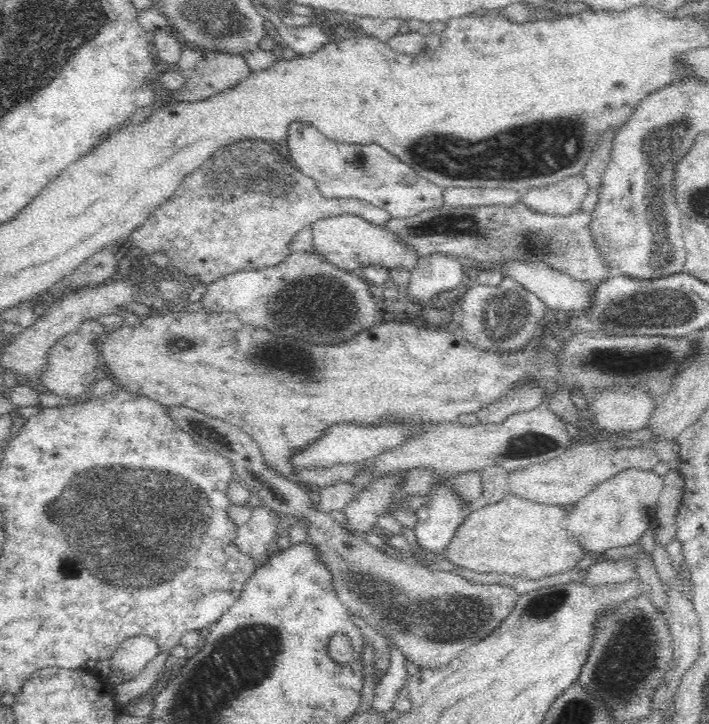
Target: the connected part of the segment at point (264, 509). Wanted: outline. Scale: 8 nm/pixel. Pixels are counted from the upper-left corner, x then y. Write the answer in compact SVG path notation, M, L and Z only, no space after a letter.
M266 505L250 508L251 517L237 528L234 542L242 553L256 559L271 552L277 538L276 527L286 520L283 517L276 519Z

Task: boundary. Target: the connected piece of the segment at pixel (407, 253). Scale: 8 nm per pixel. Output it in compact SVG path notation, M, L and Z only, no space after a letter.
M341 215L322 218L311 225L314 252L342 270L356 271L365 266L380 265L390 270L404 268L411 271L419 261L419 254L409 246L404 246L395 234L384 230L380 225L358 216Z

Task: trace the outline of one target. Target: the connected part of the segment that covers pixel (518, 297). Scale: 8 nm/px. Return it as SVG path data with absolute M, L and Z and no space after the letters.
M504 277L496 286L468 282L460 292L463 318L459 331L475 347L501 354L522 348L536 337L548 309L536 294L527 291L522 284L510 277Z

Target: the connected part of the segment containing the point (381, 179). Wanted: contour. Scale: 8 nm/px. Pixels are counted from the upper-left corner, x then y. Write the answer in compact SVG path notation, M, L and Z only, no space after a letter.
M294 121L288 125L286 144L292 162L302 174L315 180L329 199L356 198L386 209L392 218L409 218L444 205L443 188L420 176L410 165L378 144L344 144L330 140L312 124Z

